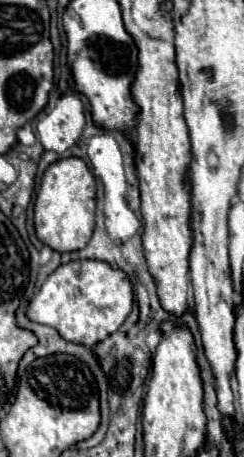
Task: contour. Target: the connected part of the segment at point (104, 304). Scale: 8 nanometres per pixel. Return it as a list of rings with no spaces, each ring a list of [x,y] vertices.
[[[80,259],[60,265],[34,295],[28,305],[28,317],[36,323],[56,327],[66,341],[94,347],[98,341],[114,333],[132,311],[134,285],[122,269],[114,269],[106,261]]]

